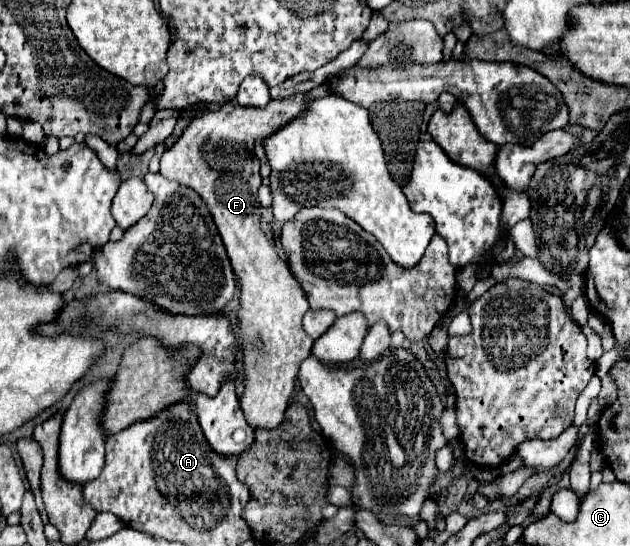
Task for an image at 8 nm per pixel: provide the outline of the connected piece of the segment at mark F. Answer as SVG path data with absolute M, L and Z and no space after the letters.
M324 83L308 93L270 101L266 107L240 107L236 103L220 105L216 111L194 117L182 137L166 149L160 161L162 177L192 187L204 199L240 281L238 341L240 349L244 349L244 391L240 409L252 429L276 429L284 421L300 363L312 349L312 339L302 329L302 317L308 311L306 295L260 223L258 189L262 177L260 159L254 149L256 143L274 135L276 129L282 129L300 117L306 111L308 101L326 95L330 95L330 89Z

